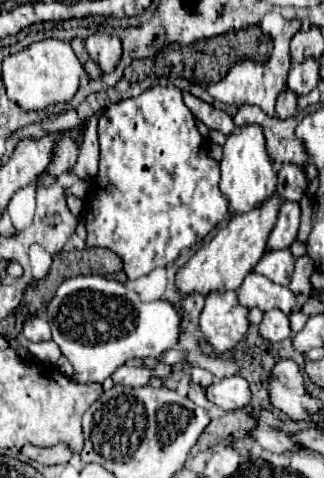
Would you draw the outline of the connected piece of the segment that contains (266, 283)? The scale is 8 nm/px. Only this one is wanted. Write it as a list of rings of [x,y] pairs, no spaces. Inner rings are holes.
[[[253,270],[250,275],[245,277],[242,287],[238,289],[238,301],[248,309],[257,307],[266,312],[278,308],[286,315],[290,315],[296,307],[294,293],[287,286],[272,283],[272,281],[258,275]]]

